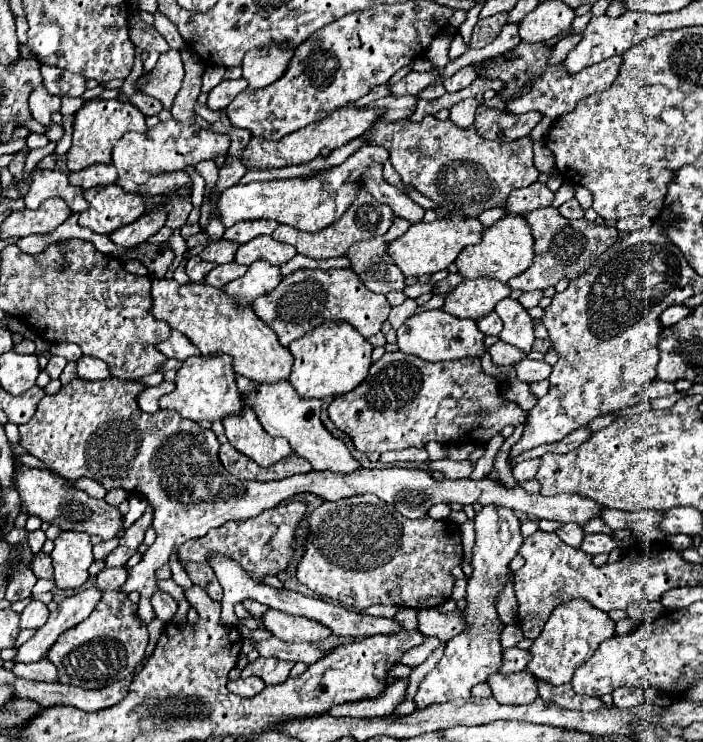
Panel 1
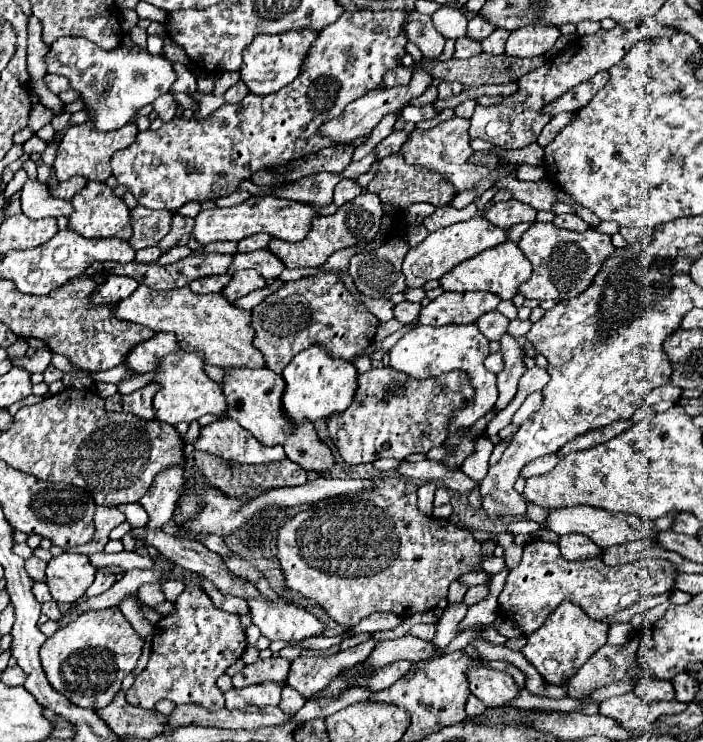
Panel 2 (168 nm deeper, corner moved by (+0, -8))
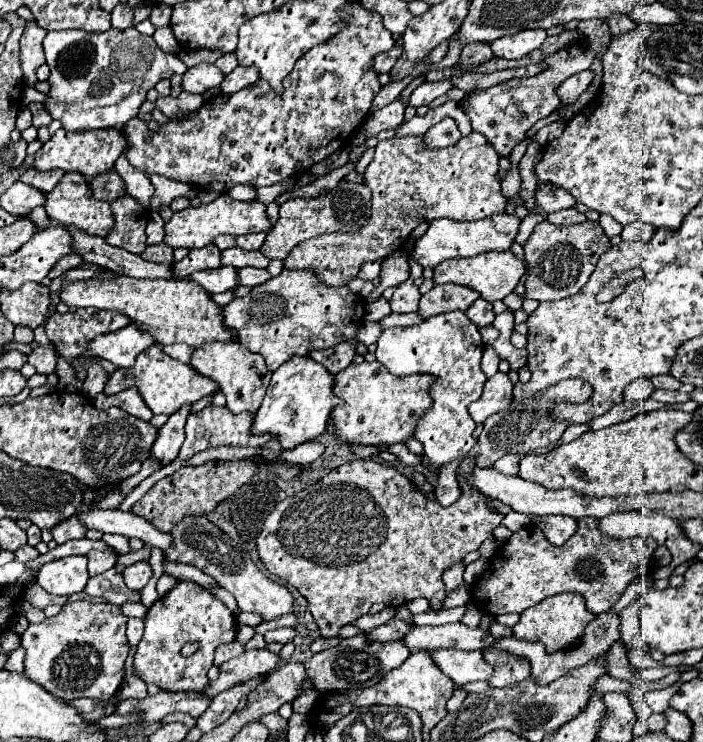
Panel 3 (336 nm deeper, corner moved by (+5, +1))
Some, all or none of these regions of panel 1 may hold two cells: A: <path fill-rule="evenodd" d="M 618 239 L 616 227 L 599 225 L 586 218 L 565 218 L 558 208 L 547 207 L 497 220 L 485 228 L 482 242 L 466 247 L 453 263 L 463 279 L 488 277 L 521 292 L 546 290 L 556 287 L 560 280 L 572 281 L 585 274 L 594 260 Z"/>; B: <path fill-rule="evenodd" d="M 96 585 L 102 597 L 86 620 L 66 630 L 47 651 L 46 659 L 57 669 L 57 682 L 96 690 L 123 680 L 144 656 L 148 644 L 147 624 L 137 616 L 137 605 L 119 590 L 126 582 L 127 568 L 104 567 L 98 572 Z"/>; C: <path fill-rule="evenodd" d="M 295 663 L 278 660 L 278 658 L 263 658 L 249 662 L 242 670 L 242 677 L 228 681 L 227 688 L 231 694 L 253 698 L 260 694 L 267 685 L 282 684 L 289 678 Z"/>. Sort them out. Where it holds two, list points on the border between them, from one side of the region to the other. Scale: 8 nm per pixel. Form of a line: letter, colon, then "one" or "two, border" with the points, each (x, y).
A: two, border (523, 214), (533, 240), (534, 254), (532, 263), (523, 272), (506, 282)
B: one
C: two, border (242, 677), (257, 675), (266, 685)

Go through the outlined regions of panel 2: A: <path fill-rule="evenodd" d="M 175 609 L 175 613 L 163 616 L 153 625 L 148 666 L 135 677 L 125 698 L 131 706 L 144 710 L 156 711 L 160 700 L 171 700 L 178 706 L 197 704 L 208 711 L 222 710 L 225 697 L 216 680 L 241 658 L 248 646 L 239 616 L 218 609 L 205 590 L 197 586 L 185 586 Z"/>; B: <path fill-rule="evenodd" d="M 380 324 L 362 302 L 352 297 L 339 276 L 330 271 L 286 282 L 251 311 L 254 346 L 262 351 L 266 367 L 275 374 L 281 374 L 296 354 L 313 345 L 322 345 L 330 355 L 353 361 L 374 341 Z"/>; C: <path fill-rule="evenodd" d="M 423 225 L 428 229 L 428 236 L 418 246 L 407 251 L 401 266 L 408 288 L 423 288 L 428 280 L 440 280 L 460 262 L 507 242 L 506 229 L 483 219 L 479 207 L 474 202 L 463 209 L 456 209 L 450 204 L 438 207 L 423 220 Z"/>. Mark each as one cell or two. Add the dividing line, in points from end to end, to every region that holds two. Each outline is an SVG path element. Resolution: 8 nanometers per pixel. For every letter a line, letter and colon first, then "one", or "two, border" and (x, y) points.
A: one
B: one
C: two, border (479, 212), (464, 221), (440, 227), (429, 233)

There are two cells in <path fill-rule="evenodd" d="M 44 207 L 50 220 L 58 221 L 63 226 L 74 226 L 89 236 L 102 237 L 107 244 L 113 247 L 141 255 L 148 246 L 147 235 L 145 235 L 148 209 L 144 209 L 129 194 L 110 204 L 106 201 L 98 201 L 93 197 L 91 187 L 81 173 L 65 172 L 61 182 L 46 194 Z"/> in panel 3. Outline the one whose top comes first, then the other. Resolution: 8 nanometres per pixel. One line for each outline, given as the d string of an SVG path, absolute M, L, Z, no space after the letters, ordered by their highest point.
M65 172L61 182L46 194L44 207L50 220L58 221L63 226L74 226L89 236L104 238L108 235L109 230L113 229L114 218L110 204L106 201L98 201L93 197L91 187L81 173Z
M129 194L110 203L114 225L104 241L129 253L141 255L147 248L146 225L148 209L144 209Z

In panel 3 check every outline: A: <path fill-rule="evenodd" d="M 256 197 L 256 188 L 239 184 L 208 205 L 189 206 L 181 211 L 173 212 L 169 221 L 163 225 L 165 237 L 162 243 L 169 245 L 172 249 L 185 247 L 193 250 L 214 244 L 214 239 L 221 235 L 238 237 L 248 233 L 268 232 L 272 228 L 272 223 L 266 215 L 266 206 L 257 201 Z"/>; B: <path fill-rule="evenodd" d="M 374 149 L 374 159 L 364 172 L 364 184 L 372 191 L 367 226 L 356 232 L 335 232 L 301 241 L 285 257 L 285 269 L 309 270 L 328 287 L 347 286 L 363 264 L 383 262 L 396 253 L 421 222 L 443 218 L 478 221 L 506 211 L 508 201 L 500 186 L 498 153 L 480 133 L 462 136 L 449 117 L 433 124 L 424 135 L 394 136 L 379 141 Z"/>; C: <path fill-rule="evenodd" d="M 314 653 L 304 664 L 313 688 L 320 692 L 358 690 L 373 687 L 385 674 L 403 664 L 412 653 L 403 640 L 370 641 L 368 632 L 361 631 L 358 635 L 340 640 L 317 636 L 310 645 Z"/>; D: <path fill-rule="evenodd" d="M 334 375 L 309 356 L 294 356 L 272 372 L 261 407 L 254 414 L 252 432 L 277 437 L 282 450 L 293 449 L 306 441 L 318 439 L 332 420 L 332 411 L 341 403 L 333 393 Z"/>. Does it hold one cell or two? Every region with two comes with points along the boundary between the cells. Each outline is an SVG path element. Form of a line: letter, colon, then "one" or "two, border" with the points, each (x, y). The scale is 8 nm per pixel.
A: two, border (226, 191), (237, 200), (246, 202), (255, 200)
B: two, border (424, 135), (422, 138), (423, 142), (430, 148), (447, 147), (454, 144), (461, 135)
C: two, border (340, 640), (337, 644), (314, 653)
D: one

